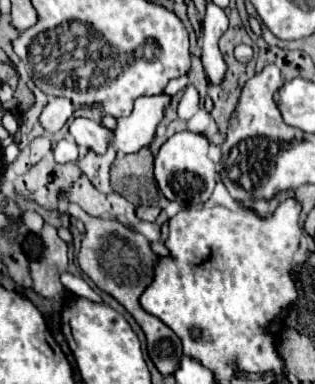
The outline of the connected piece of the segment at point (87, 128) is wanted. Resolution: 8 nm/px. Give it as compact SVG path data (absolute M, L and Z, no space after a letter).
M75 118L73 124L69 126L69 132L71 136L75 138L75 142L83 148L89 148L97 154L105 152L107 150L107 136L109 136L109 130L103 128L99 122L95 120L87 120L87 118Z

